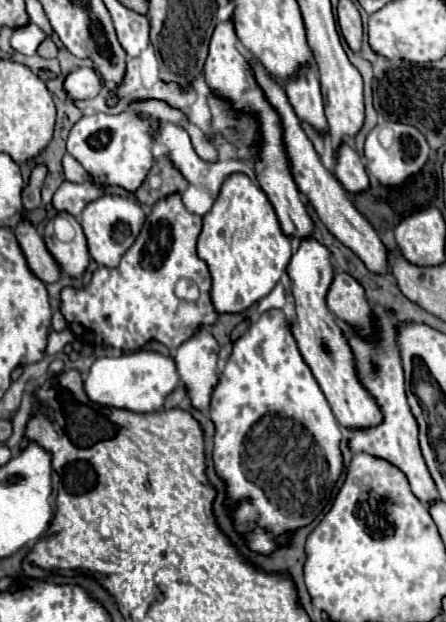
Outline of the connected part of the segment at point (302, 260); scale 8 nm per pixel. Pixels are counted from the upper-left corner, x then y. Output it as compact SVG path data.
M313 236L301 238L297 252L291 256L287 264L287 276L291 280L291 296L295 300L295 320L289 322L291 332L297 340L305 364L311 368L317 384L321 386L337 422L347 430L365 430L381 424L383 422L381 408L357 378L353 352L349 352L345 332L341 332L337 318L333 316L333 312L327 308L325 302L325 296L335 276L335 268L331 264L331 252Z

